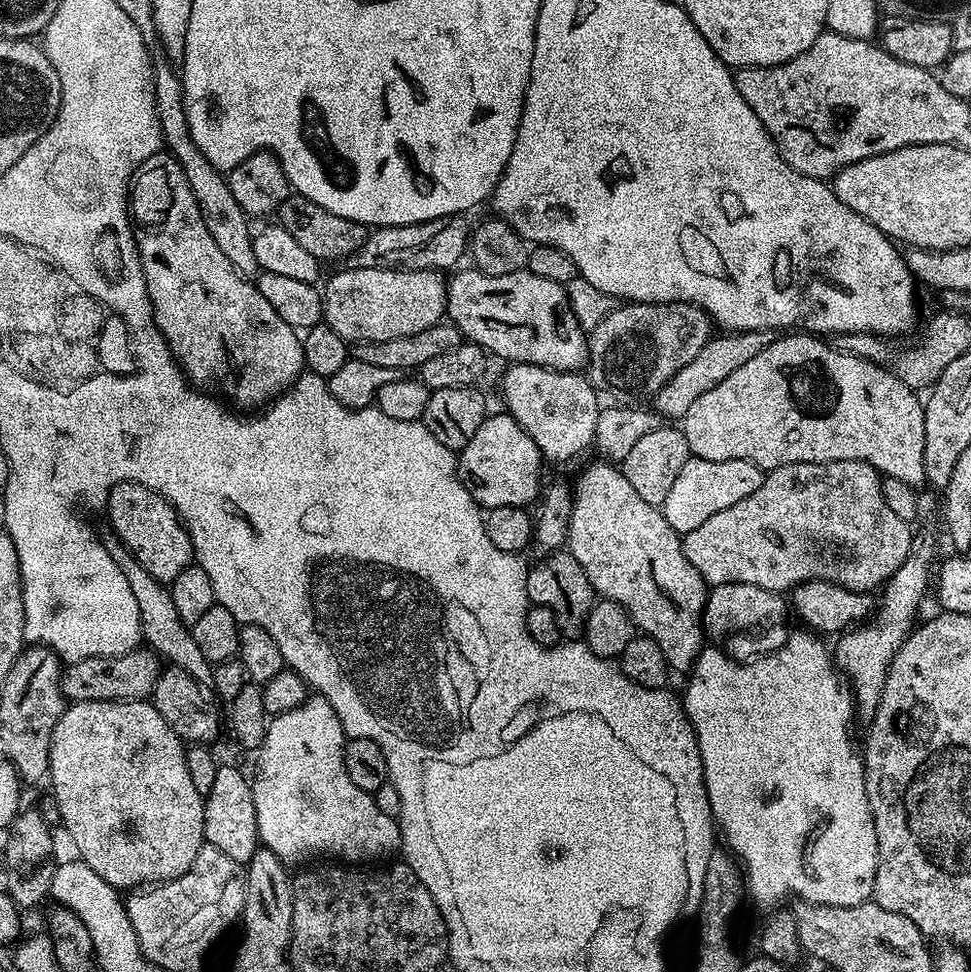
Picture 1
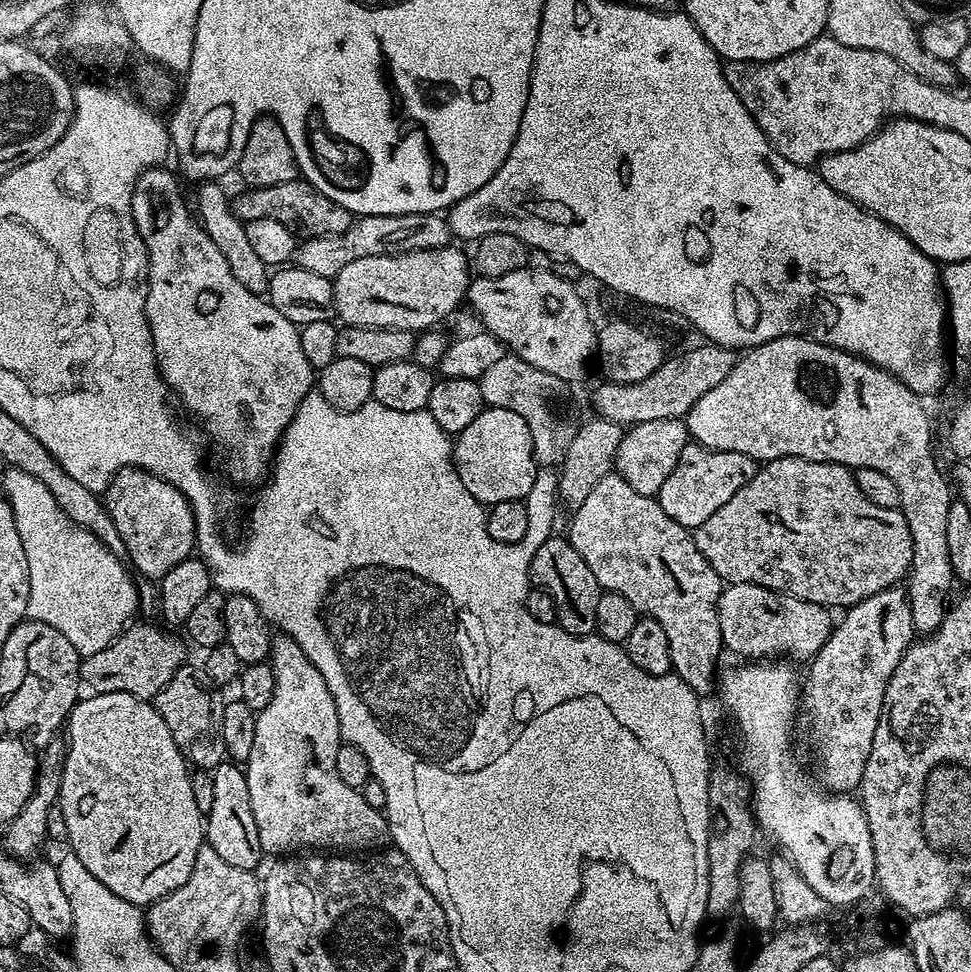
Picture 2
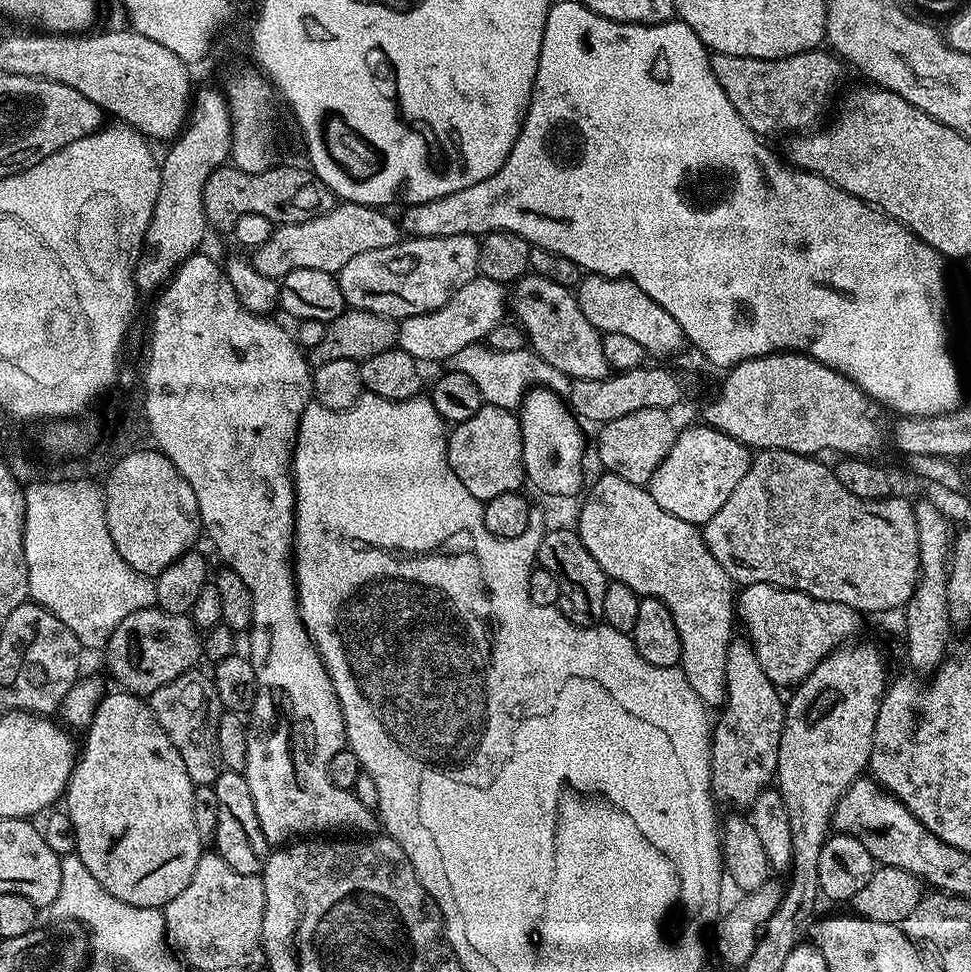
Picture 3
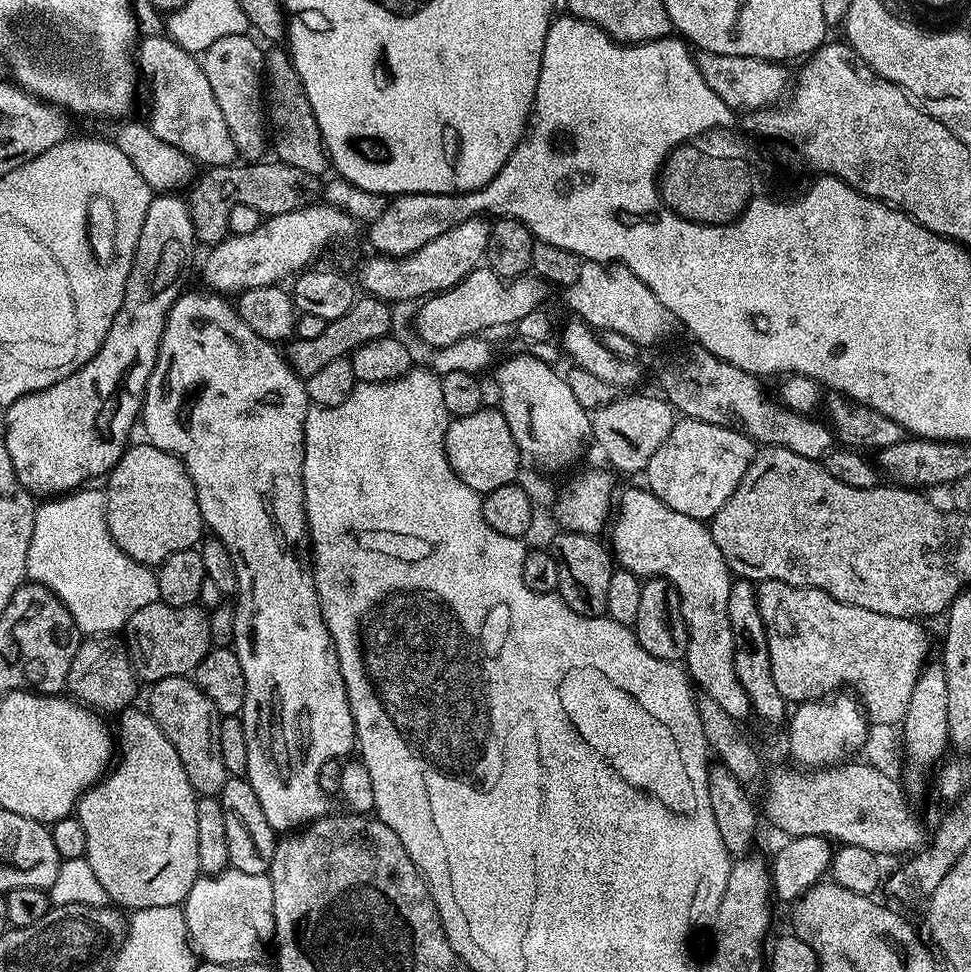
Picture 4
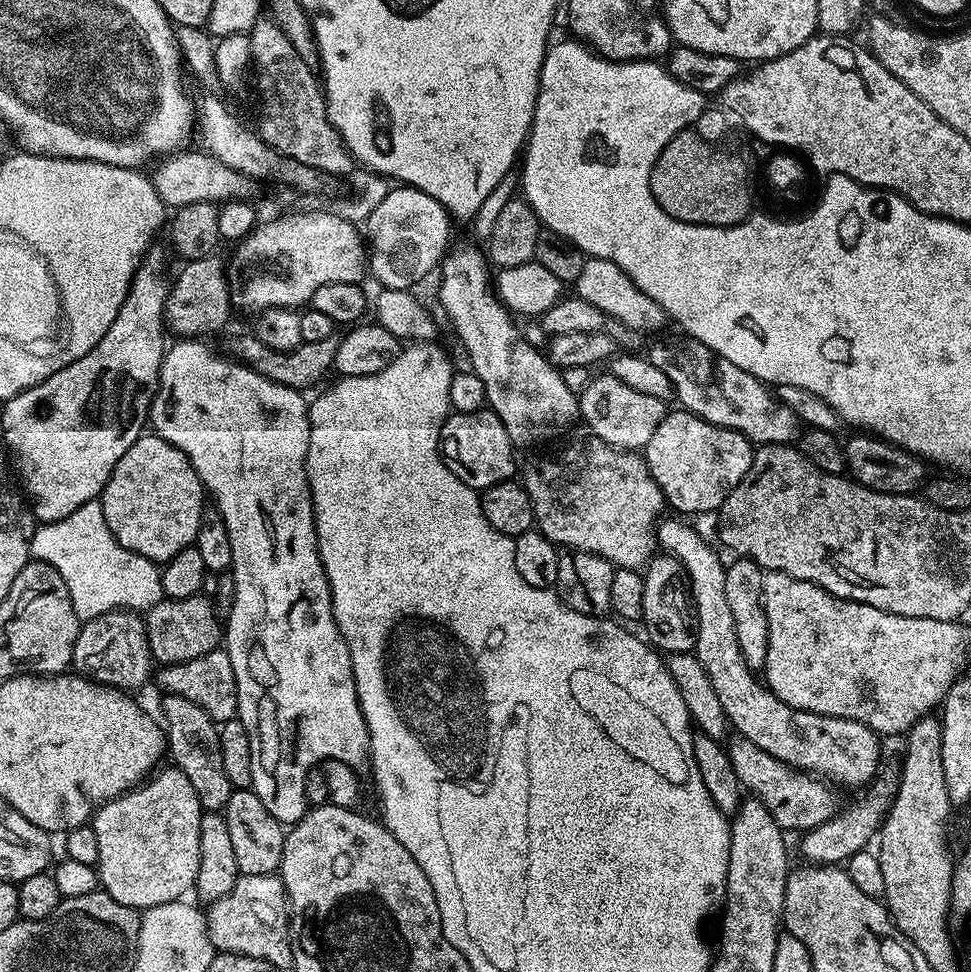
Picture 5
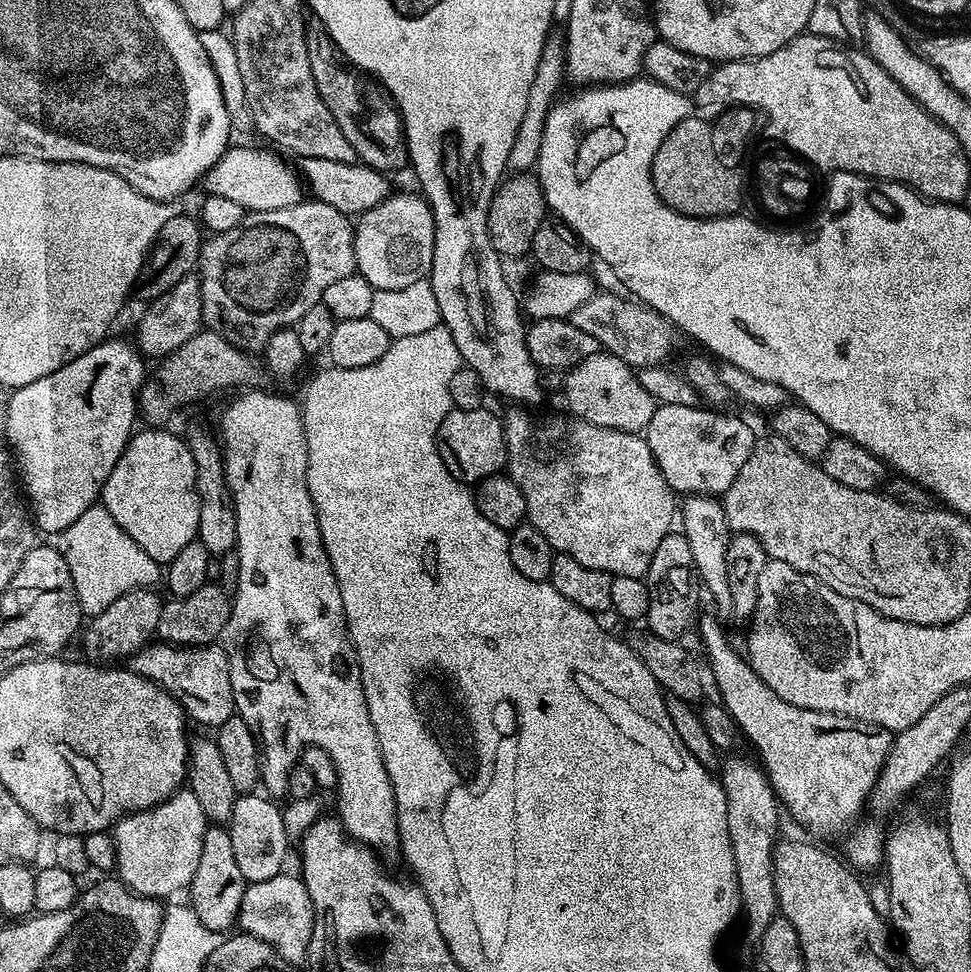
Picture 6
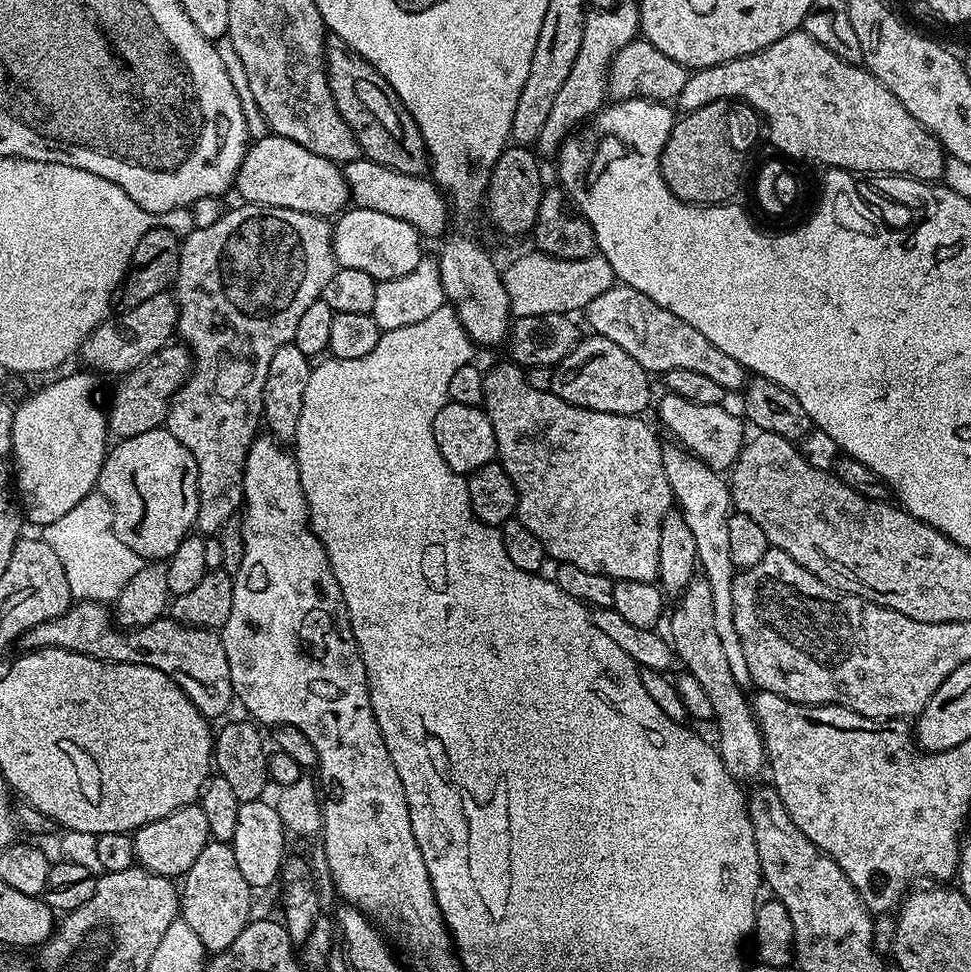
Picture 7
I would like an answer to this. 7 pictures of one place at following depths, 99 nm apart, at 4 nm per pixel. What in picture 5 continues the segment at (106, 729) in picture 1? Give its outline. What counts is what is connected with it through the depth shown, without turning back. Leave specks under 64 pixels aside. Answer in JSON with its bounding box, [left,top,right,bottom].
[90,767,202,910]

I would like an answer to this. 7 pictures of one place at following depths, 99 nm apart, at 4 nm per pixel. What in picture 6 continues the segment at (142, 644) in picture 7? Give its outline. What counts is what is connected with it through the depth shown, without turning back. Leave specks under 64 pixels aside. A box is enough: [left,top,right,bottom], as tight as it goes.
[126,642,236,730]

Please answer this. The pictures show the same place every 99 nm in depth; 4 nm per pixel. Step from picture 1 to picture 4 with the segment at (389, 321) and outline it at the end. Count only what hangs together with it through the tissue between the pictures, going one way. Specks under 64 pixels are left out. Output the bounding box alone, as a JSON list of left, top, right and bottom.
[359,216,492,302]

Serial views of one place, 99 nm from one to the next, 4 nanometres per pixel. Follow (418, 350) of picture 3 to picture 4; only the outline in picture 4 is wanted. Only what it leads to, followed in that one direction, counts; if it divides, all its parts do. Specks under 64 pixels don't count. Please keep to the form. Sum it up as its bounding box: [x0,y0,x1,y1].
[416,265,549,347]

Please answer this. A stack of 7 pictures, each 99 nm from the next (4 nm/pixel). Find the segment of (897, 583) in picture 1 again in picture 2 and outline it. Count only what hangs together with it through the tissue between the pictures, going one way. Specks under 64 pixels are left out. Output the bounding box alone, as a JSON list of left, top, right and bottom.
[802,586,916,794]

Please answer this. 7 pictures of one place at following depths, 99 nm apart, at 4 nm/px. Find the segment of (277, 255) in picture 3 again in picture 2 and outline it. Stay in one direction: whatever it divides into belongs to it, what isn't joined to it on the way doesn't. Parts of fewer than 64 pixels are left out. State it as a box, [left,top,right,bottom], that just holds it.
[294,212,452,278]

